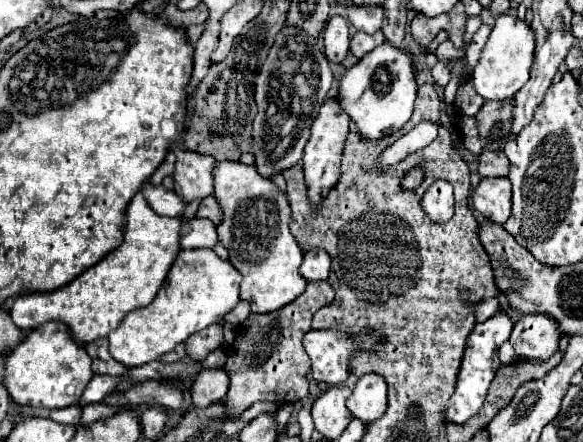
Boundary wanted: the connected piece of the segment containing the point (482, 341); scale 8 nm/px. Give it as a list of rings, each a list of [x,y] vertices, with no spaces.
[[[497,309],[497,313],[491,319],[475,325],[475,329],[471,331],[471,335],[467,337],[467,347],[465,347],[463,363],[461,363],[461,369],[459,369],[459,375],[457,375],[455,393],[451,395],[451,399],[447,403],[447,409],[445,409],[445,413],[447,413],[445,419],[447,421],[465,423],[469,417],[473,417],[473,415],[479,413],[479,409],[483,407],[487,389],[489,389],[489,385],[491,385],[497,369],[501,367],[499,347],[509,341],[511,329],[513,329],[513,321],[511,321],[511,317],[503,309]]]

